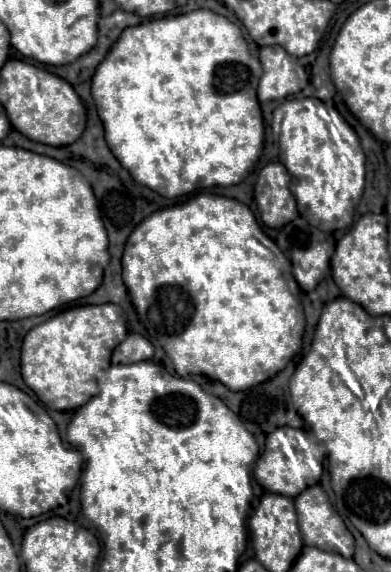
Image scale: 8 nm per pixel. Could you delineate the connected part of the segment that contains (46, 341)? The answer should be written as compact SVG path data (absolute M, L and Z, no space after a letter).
M112 303L74 306L32 328L21 348L20 369L24 382L52 410L76 410L98 394L96 372L110 366L114 348L126 338L124 312Z

